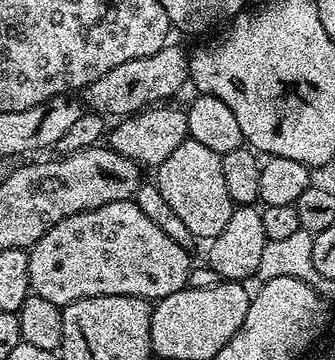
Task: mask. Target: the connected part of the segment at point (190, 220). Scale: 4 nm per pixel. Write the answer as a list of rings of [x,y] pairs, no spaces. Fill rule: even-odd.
[[[186,139],[167,155],[167,159],[163,159],[161,165],[156,166],[155,173],[155,184],[159,191],[163,191],[163,199],[167,199],[175,215],[183,219],[194,238],[212,239],[227,227],[227,219],[231,219],[235,206],[231,195],[227,195],[220,153],[211,151],[211,147],[203,147],[203,143]]]

